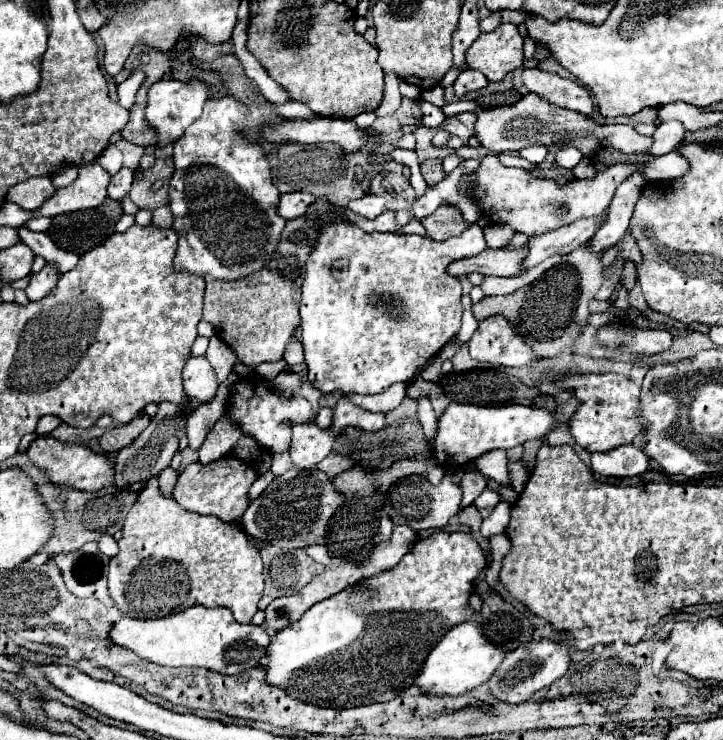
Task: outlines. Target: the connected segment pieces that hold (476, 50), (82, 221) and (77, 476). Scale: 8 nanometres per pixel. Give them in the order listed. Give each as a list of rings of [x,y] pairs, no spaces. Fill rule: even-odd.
[[[501,24],[497,30],[479,35],[468,50],[466,63],[469,68],[483,72],[491,82],[499,82],[505,74],[523,64],[523,42],[525,38],[519,34],[515,24]]]
[[[107,198],[105,204],[95,210],[55,216],[47,234],[59,248],[71,250],[81,256],[87,250],[95,248],[95,244],[105,242],[115,232],[115,224],[121,214],[123,206]]]
[[[37,436],[25,454],[49,478],[49,482],[61,488],[97,492],[105,486],[105,482],[113,480],[113,462],[109,462],[105,454],[95,454],[83,444],[65,444],[51,436]]]

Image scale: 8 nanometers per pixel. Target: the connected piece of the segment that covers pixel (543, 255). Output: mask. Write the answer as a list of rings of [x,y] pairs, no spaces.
[[[607,214],[591,216],[591,218],[575,220],[573,224],[567,224],[555,232],[529,238],[529,256],[523,262],[525,268],[533,268],[539,262],[547,260],[549,256],[569,254],[575,248],[587,244],[595,236],[595,232],[605,224],[605,220],[607,220]]]

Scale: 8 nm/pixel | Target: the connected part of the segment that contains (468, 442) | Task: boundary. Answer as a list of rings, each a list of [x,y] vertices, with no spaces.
[[[449,404],[443,412],[443,418],[439,416],[437,422],[437,434],[433,440],[433,456],[439,466],[447,470],[461,468],[485,452],[491,452],[495,448],[515,448],[527,440],[535,440],[541,436],[547,436],[557,426],[557,414],[551,414],[543,408],[531,408],[531,406],[475,406],[475,404]]]

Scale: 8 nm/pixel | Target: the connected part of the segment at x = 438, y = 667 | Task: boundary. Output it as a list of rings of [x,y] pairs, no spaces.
[[[463,622],[451,628],[447,636],[443,636],[443,640],[431,648],[419,676],[415,678],[415,686],[419,686],[429,696],[461,696],[487,682],[503,658],[505,650],[487,642],[487,638],[483,638],[479,632],[479,624]]]

